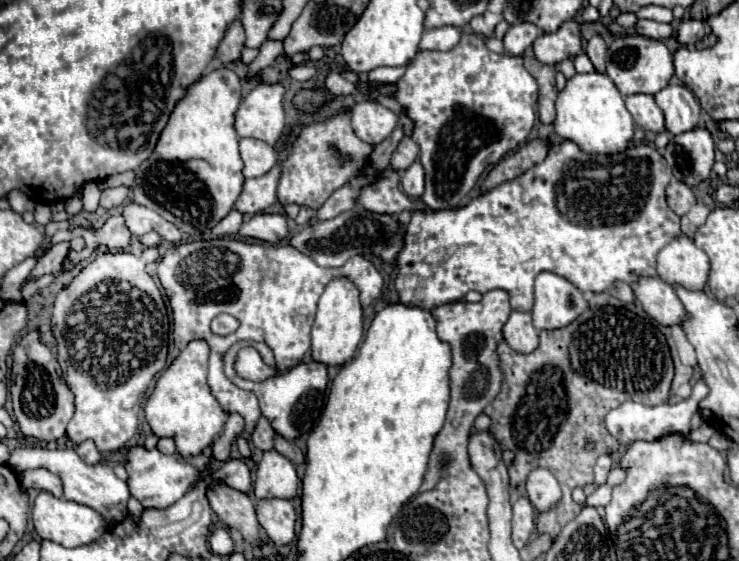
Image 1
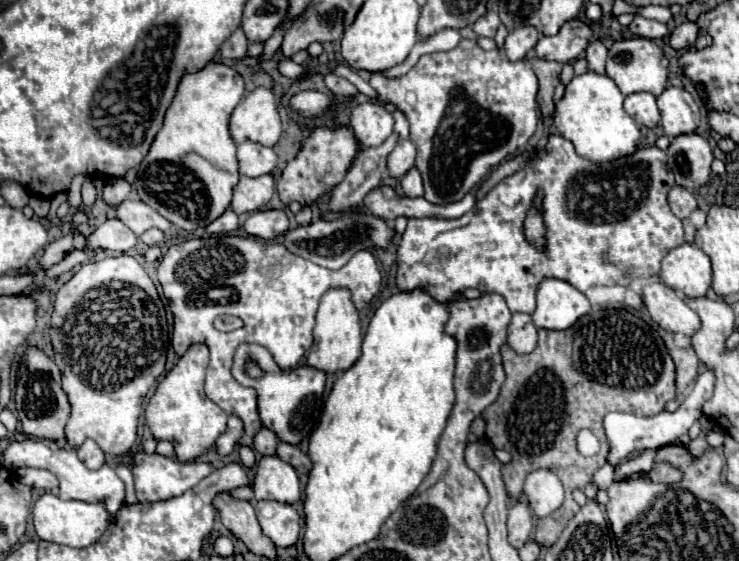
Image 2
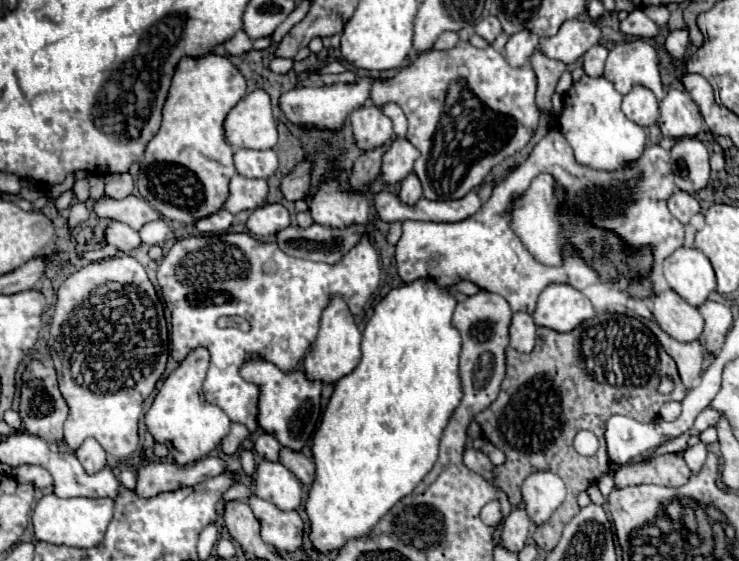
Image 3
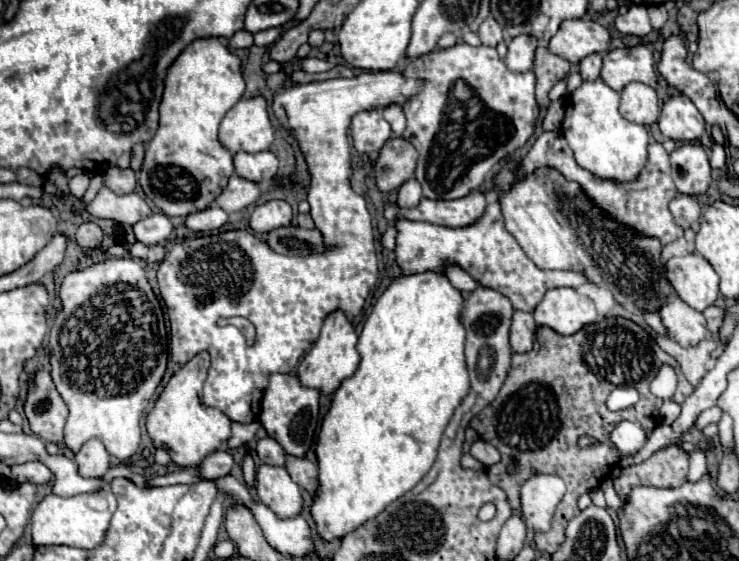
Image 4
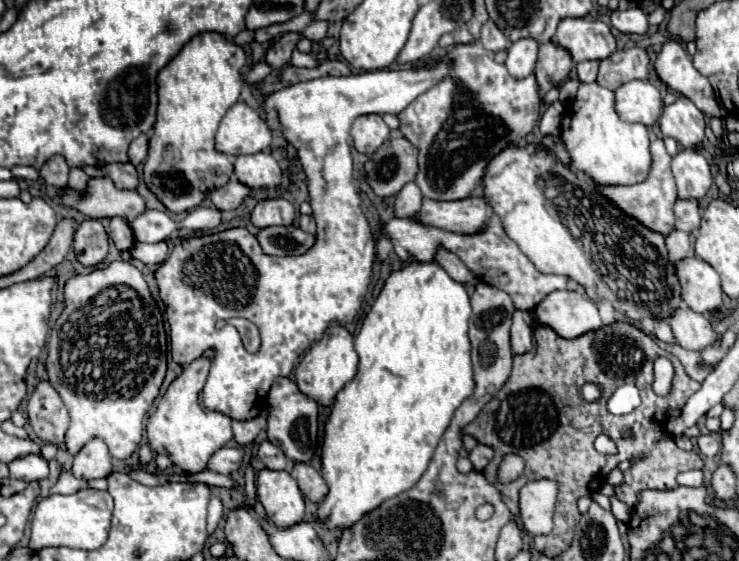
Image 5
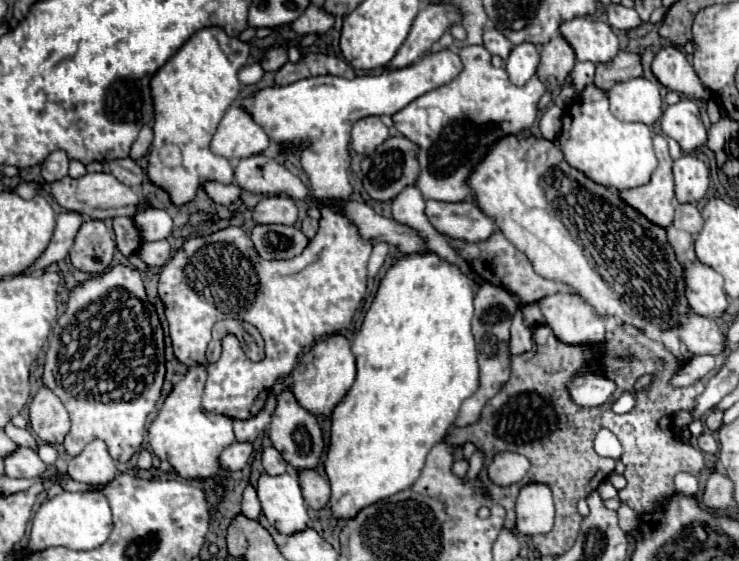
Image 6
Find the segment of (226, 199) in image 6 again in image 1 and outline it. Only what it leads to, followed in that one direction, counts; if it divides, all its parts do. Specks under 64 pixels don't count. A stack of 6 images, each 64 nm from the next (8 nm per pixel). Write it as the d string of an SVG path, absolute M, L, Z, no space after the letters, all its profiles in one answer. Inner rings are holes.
M278 160L278 164L268 174L260 176L260 178L244 180L242 194L236 200L236 210L240 210L242 214L260 214L266 208L274 206L280 172L282 172L282 162Z

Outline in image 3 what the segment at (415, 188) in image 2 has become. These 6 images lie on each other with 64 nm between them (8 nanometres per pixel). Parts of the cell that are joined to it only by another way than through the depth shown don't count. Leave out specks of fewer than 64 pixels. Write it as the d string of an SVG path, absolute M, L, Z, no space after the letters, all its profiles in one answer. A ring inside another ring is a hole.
M412 172L400 182L400 200L404 200L406 204L414 204L420 198L422 198L422 184L418 176Z

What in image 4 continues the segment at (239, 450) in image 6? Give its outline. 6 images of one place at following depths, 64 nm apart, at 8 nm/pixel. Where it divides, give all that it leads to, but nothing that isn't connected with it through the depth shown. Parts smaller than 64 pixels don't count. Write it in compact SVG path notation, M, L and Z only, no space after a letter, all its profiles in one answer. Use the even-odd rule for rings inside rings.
M228 450L224 452L212 452L210 456L206 456L202 460L202 464L196 466L200 478L206 478L206 480L214 480L214 478L220 478L220 476L226 476L232 468L232 454Z

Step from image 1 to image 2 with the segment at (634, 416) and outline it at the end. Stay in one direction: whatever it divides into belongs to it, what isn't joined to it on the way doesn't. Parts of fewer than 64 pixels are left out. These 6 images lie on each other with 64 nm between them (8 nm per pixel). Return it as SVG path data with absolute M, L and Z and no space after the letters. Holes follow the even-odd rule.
M702 372L698 376L690 396L686 396L682 400L680 408L674 410L674 412L662 410L662 412L658 412L654 416L638 416L638 414L628 414L628 412L610 412L610 414L606 414L604 430L606 430L606 436L608 436L610 446L612 446L610 454L608 454L608 462L610 464L618 464L618 462L622 462L628 456L634 456L638 452L670 444L676 438L680 438L682 434L688 434L688 430L694 424L694 420L702 416L702 404L704 404L704 400L708 400L708 396L712 396L712 388L714 388L712 372Z

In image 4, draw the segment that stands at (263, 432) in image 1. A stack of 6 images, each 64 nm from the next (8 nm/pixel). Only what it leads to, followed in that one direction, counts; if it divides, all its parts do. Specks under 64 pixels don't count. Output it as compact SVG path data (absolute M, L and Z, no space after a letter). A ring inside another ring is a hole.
M260 438L258 446L256 446L258 458L264 464L272 464L272 466L282 466L284 464L284 448L274 440L274 438Z

